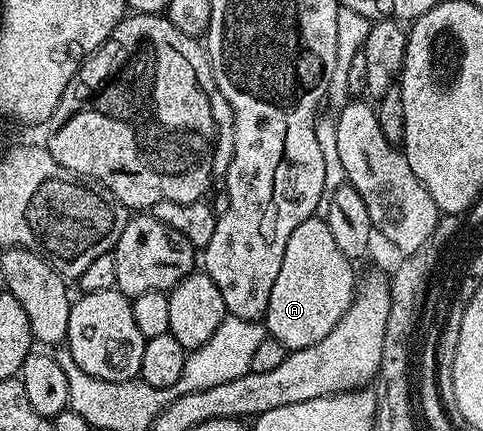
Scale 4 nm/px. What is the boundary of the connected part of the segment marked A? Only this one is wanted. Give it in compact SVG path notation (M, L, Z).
M324 219L299 222L299 226L291 230L291 238L287 238L283 266L279 266L279 278L275 278L275 290L271 290L271 302L263 317L268 335L283 342L287 350L323 342L353 301L355 279L349 264L352 264L350 257L335 246L335 237Z

